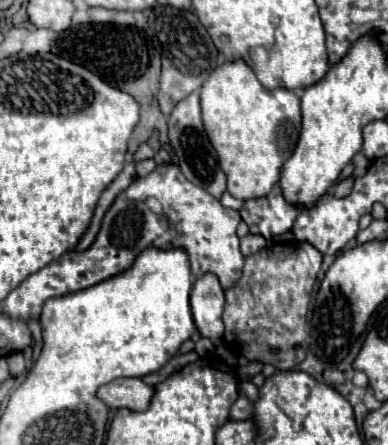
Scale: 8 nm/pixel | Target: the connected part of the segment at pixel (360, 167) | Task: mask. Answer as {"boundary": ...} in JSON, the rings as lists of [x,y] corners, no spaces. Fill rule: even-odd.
{"boundary":[[[357,152],[355,156],[353,156],[353,166],[355,166],[355,170],[353,170],[353,178],[361,178],[365,172],[367,172],[367,166],[369,166],[369,160],[361,154],[361,152]]]}

